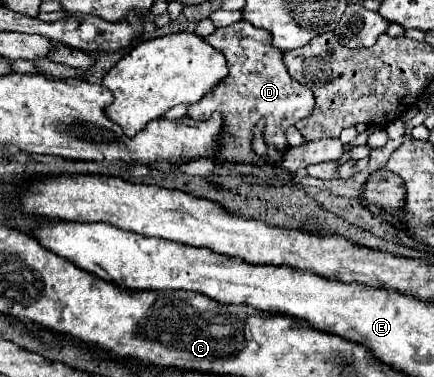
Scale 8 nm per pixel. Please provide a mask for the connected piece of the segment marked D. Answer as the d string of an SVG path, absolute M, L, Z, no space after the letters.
M237 21L229 27L215 29L211 35L205 37L217 51L221 51L227 59L229 75L213 87L211 93L207 93L201 101L187 107L187 117L195 121L209 119L213 111L219 111L223 117L223 131L217 141L217 161L219 163L245 163L253 167L263 167L265 159L253 155L253 129L257 127L259 119L265 119L265 143L271 149L285 151L287 127L293 127L301 117L311 115L315 107L313 93L309 87L297 83L291 79L291 75L285 71L281 51L277 51L269 43L269 31L257 29L247 21Z

